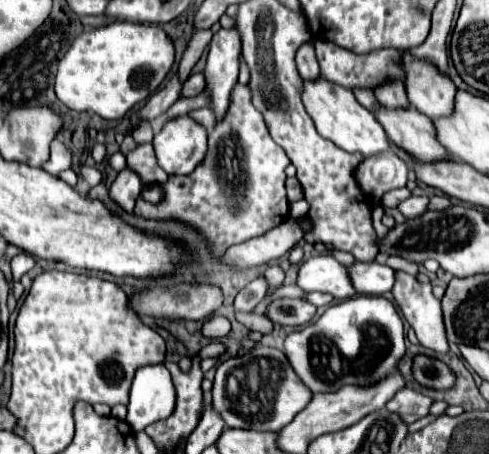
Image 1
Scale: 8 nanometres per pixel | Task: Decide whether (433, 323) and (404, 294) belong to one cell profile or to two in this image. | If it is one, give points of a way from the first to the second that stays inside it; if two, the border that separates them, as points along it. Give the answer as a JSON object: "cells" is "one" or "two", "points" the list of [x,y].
{"cells":"one","points":[[421,307]]}

